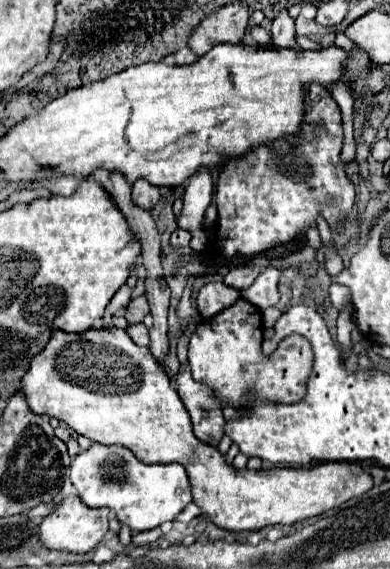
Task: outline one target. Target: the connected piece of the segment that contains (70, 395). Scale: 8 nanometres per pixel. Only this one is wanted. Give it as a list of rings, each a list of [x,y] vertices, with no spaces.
[[[109,327],[99,331],[89,329],[85,333],[53,331],[45,349],[31,357],[29,369],[21,377],[19,393],[27,399],[33,413],[55,417],[91,441],[125,445],[143,463],[181,463],[191,481],[193,501],[201,507],[203,515],[227,531],[257,531],[267,525],[293,525],[339,507],[353,497],[361,497],[373,487],[371,473],[359,463],[321,463],[311,469],[233,469],[215,447],[201,443],[193,435],[189,413],[179,393],[171,387],[165,367],[153,357],[149,347],[135,345],[125,329]]]

